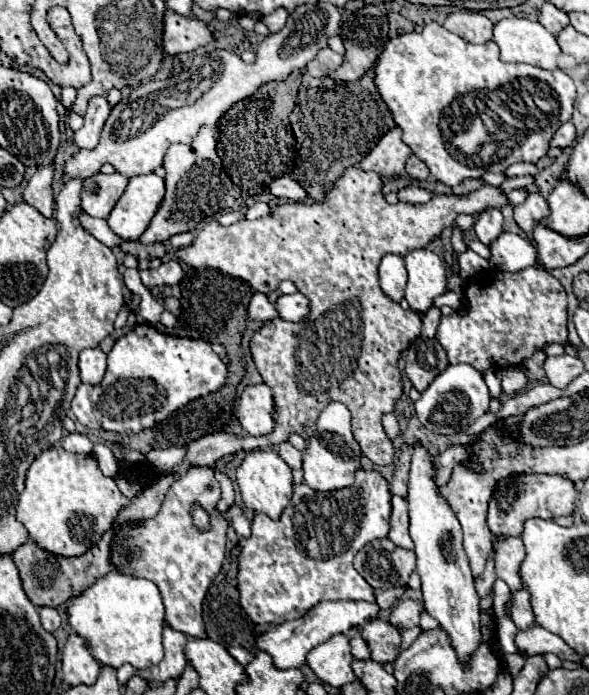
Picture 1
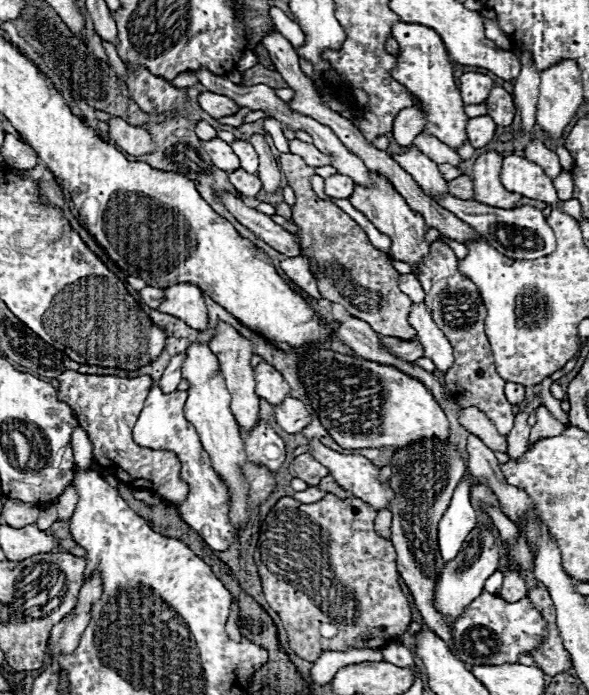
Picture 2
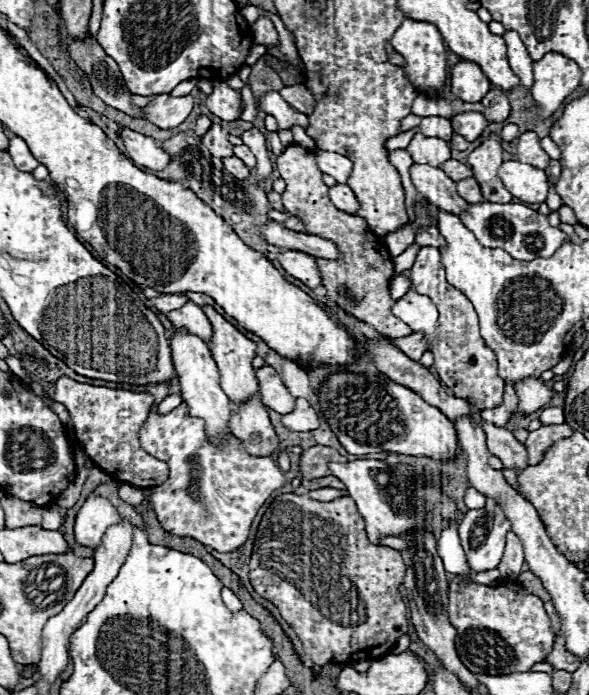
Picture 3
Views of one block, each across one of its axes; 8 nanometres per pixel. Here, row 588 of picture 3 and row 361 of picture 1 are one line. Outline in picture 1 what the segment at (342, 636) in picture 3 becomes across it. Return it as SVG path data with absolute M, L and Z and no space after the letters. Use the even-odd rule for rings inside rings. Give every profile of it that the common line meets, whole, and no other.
M348 168L342 178L334 184L330 194L326 196L324 202L314 202L312 206L302 204L302 202L290 202L284 206L274 208L272 216L264 216L258 220L242 220L232 226L222 226L216 220L210 220L204 224L204 228L196 234L196 240L188 246L176 252L176 256L186 262L188 266L194 268L214 268L220 272L226 272L230 276L238 276L246 280L256 292L272 292L278 288L282 280L292 280L296 288L308 296L310 300L310 316L302 320L300 324L286 322L286 320L272 320L266 322L250 340L250 350L252 358L256 362L256 368L264 382L274 390L274 420L276 428L274 432L266 436L246 436L238 438L228 432L218 432L210 436L202 436L194 440L188 450L184 460L174 466L170 472L162 472L156 476L156 480L142 490L142 494L134 496L130 506L122 508L110 526L110 530L102 536L102 540L92 546L88 552L82 556L58 556L52 552L42 550L34 540L28 540L20 548L12 552L12 558L18 566L22 588L30 602L36 608L50 606L58 608L66 604L70 598L82 594L88 590L96 578L106 576L112 570L112 560L110 560L110 546L114 532L120 526L128 526L134 522L144 522L152 516L158 514L162 500L168 492L168 488L184 476L190 468L194 466L206 466L212 468L218 458L234 454L236 450L266 450L270 446L278 446L280 442L286 442L292 432L300 434L304 440L308 440L316 432L316 420L318 414L332 402L338 400L342 402L350 412L352 412L352 434L356 442L362 446L362 452L378 466L386 466L394 460L394 446L392 440L386 436L382 428L382 416L394 410L396 400L402 396L402 374L398 366L400 352L408 348L408 344L420 336L420 316L410 310L402 310L400 304L390 300L378 284L378 264L386 254L406 254L410 248L424 248L430 240L434 240L444 228L452 226L456 216L460 214L480 214L482 210L488 208L504 208L508 204L506 194L498 186L482 186L476 192L470 192L466 196L444 196L436 194L432 196L426 204L408 204L408 202L398 202L398 204L388 204L382 198L382 180L378 178L376 172L364 172L360 168Z

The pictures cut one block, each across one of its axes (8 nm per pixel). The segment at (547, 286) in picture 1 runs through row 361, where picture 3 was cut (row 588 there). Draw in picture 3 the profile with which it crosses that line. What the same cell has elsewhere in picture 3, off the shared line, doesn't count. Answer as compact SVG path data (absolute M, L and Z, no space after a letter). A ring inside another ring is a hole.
M462 576L450 578L450 622L456 628L456 650L466 668L474 674L498 676L528 672L534 664L546 662L556 632L538 596L526 592L520 584L502 580L496 586L476 584Z

